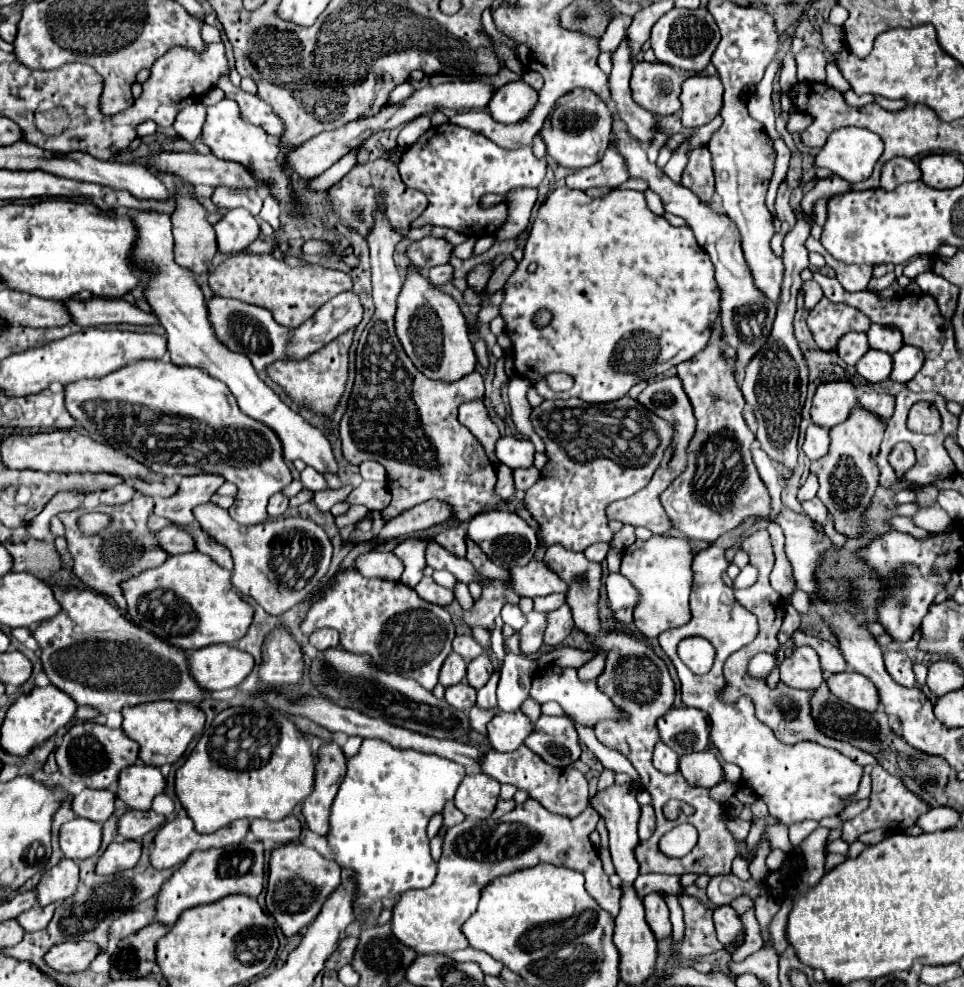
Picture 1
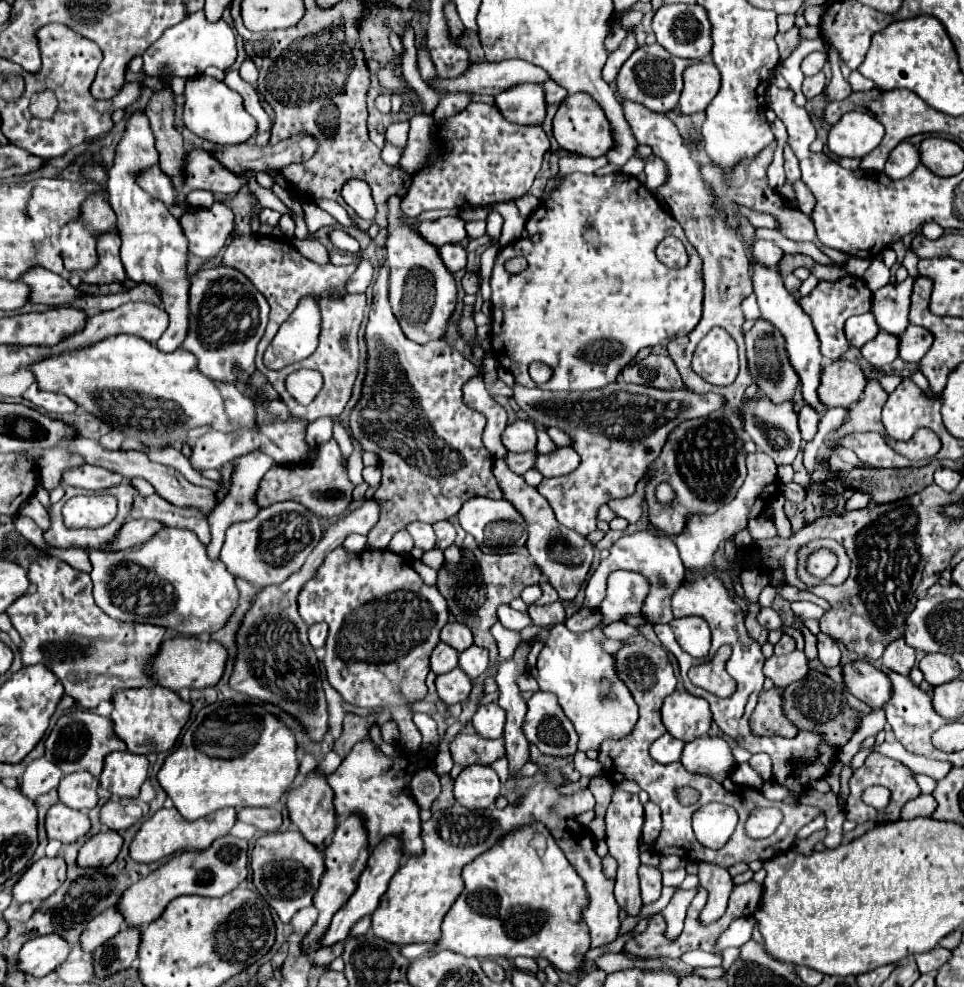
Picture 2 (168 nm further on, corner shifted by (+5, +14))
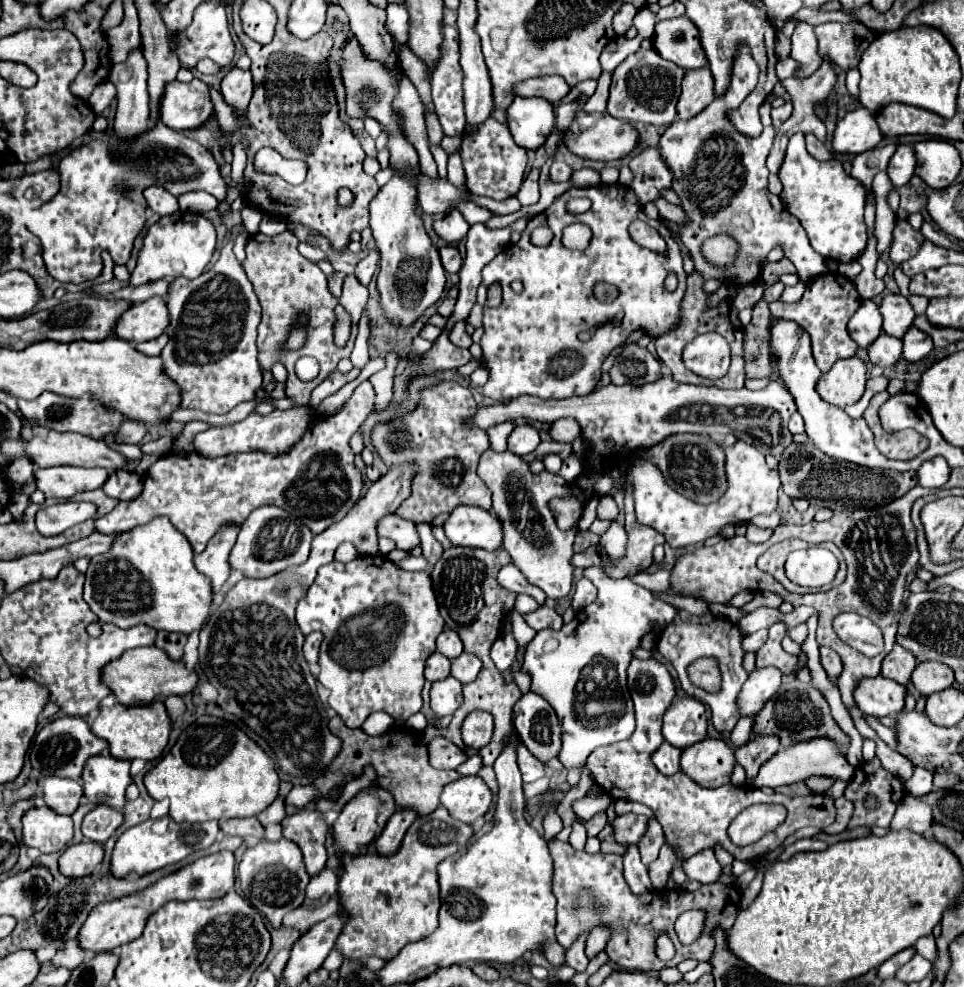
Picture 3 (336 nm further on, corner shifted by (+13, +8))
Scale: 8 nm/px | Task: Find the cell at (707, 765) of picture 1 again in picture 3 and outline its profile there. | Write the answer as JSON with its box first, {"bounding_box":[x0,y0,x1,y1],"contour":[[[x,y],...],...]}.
{"bounding_box":[681,738,733,788],"contour":[[[705,738],[685,748],[681,754],[681,770],[705,788],[727,784],[733,766],[733,748],[721,738]]]}

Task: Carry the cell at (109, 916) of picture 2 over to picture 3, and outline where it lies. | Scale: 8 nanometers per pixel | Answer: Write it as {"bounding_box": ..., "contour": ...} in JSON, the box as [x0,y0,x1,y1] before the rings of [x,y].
{"bounding_box":[51,940,85,968],"contour":[[[69,940],[61,950],[57,950],[57,954],[51,958],[51,964],[57,968],[77,968],[85,958],[85,950],[79,948],[77,940]]]}

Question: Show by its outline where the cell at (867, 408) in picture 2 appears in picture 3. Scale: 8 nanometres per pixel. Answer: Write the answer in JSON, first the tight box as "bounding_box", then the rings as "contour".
{"bounding_box":[863,392,927,460],"contour":[[[879,392],[871,398],[869,408],[865,410],[863,418],[867,420],[869,428],[873,430],[874,442],[877,449],[889,458],[897,460],[907,460],[917,456],[927,448],[927,440],[915,432],[915,430],[903,430],[903,432],[887,432],[881,426],[879,420],[879,408],[889,400],[887,392]]]}

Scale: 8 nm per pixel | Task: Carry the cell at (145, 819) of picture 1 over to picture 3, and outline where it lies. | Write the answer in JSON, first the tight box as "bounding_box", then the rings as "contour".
{"bounding_box":[81,806,123,844],"contour":[[[97,806],[85,814],[81,832],[87,840],[103,844],[121,826],[121,822],[123,822],[121,812],[107,808],[107,806]]]}

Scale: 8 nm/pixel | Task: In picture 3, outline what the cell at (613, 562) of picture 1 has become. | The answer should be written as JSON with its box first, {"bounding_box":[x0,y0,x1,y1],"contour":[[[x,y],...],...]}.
{"bounding_box":[571,578,597,612],"contour":[[[581,578],[577,582],[577,590],[573,594],[571,606],[573,606],[575,612],[579,612],[579,610],[587,608],[591,602],[595,602],[595,598],[597,598],[597,588],[593,586],[593,582],[589,582],[587,578]]]}

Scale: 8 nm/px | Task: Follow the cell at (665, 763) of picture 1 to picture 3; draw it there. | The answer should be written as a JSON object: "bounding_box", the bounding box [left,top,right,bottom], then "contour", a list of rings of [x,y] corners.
{"bounding_box":[653,742,681,774],"contour":[[[663,742],[661,744],[661,748],[653,754],[653,764],[657,766],[657,770],[661,772],[661,774],[675,774],[675,772],[679,772],[679,756],[681,756],[681,748],[675,748],[675,746],[671,746],[669,742]]]}

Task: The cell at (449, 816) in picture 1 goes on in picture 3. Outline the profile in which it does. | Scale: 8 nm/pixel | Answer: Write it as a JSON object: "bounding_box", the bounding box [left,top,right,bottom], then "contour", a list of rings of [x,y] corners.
{"bounding_box":[459,752,483,776],"contour":[[[475,752],[475,756],[471,756],[467,762],[459,766],[459,772],[463,776],[476,775],[483,766],[483,760],[481,760],[481,754]]]}

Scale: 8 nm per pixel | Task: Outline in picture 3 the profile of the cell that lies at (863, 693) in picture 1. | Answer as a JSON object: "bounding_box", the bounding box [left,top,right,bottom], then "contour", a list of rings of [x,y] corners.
{"bounding_box":[855,676,907,718],"contour":[[[885,676],[861,680],[855,688],[855,702],[863,714],[881,718],[903,710],[907,686],[887,680]]]}

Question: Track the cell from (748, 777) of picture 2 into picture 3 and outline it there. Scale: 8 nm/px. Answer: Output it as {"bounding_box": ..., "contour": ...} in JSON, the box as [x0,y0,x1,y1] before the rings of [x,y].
{"bounding_box":[747,738,855,788],"contour":[[[815,738],[815,740],[805,740],[803,744],[793,744],[791,748],[781,748],[771,760],[767,760],[761,770],[759,776],[753,780],[747,780],[749,786],[761,788],[761,786],[769,786],[769,788],[777,788],[783,784],[795,784],[795,782],[803,782],[811,776],[825,776],[825,778],[833,778],[833,780],[843,780],[849,782],[851,776],[855,772],[855,766],[851,766],[845,758],[845,754],[839,750],[839,746],[831,740],[831,738]]]}

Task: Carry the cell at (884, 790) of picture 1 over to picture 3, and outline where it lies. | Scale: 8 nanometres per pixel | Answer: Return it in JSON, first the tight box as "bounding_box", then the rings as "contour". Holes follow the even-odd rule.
{"bounding_box":[845,758,905,828],"contour":[[[873,758],[871,762],[859,764],[857,770],[855,770],[855,776],[851,778],[851,782],[847,784],[847,790],[845,790],[845,798],[855,804],[855,814],[853,814],[853,818],[849,822],[849,828],[857,828],[857,826],[883,826],[883,828],[889,828],[891,818],[895,814],[895,808],[901,802],[903,794],[905,794],[903,784],[881,766],[879,758]],[[867,794],[875,796],[875,800],[877,800],[875,808],[865,806],[865,796]]]}

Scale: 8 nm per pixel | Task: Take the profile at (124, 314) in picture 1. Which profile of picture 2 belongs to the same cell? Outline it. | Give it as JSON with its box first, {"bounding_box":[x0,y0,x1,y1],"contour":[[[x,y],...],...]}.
{"bounding_box":[21,268,87,306],"contour":[[[31,268],[21,278],[25,284],[31,286],[31,302],[47,304],[47,306],[67,306],[77,298],[87,296],[83,290],[71,286],[67,280],[51,274],[43,268]]]}

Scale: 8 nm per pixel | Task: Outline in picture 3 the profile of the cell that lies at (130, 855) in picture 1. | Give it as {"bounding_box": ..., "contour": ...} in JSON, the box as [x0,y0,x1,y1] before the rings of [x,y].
{"bounding_box":[59,840,103,876],"contour":[[[83,840],[79,844],[69,846],[61,856],[59,856],[59,872],[63,876],[89,876],[99,868],[103,860],[103,846],[95,844],[91,840]]]}

